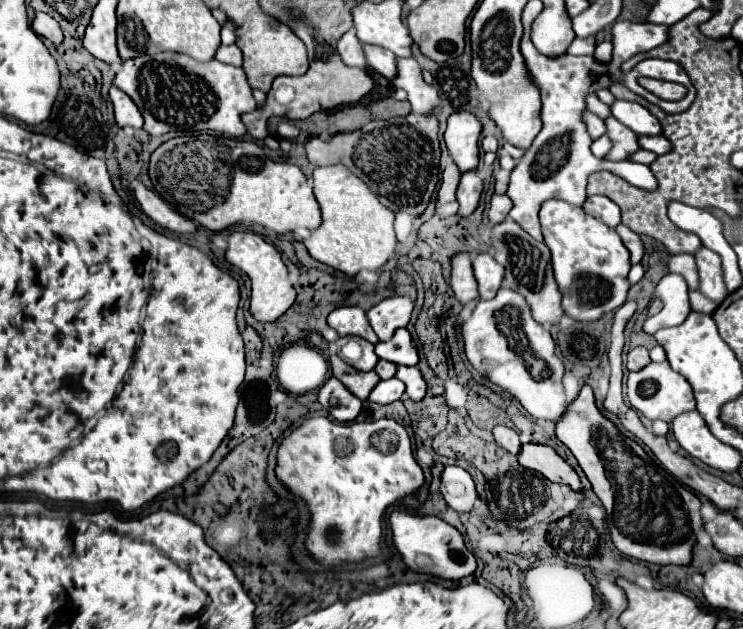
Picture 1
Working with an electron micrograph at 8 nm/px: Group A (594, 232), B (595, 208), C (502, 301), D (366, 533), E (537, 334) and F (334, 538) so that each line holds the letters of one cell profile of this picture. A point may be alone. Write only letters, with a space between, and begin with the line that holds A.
A
B
C E
D F

